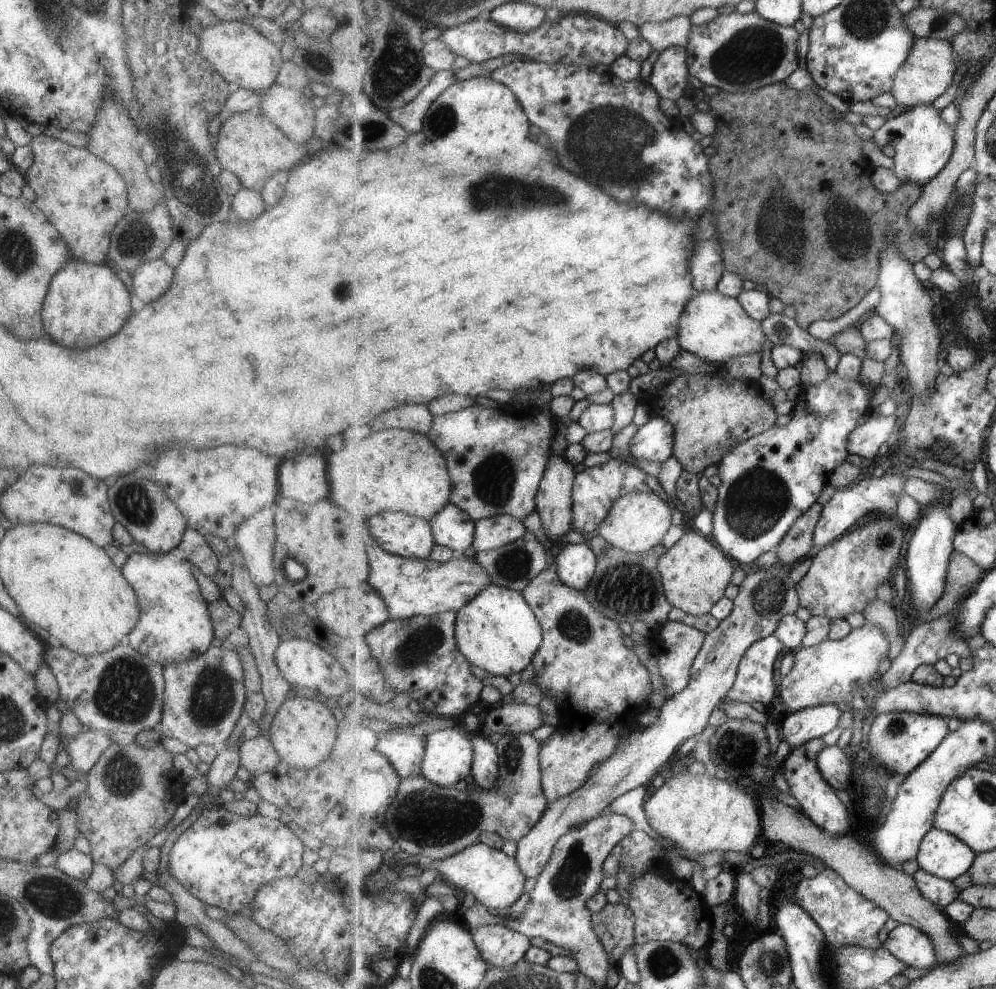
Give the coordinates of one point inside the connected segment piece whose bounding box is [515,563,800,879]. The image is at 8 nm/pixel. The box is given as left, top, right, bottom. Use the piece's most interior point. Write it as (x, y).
(766, 596)

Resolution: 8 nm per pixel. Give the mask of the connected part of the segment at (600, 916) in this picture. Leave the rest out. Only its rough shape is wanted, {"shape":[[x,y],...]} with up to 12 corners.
{"shape":[[608,904],[593,918],[616,965],[636,945],[631,907]]}

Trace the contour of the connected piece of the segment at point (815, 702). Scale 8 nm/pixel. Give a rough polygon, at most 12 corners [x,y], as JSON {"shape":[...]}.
{"shape":[[865,622],[794,652],[787,713],[869,694],[888,636]]}

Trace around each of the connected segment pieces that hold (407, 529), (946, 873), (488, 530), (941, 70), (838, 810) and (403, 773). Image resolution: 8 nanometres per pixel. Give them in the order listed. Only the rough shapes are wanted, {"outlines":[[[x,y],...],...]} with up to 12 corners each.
{"outlines":[[[403,511],[367,520],[391,554],[429,559],[431,523]],[[934,827],[917,861],[951,881],[977,857],[967,843]],[[507,513],[476,521],[479,553],[519,540],[522,519]],[[916,38],[894,74],[909,109],[935,102],[955,76],[949,41]],[[819,736],[793,749],[789,794],[829,834],[852,832],[847,806],[819,768]],[[382,728],[376,749],[401,778],[421,777],[426,738]]]}

